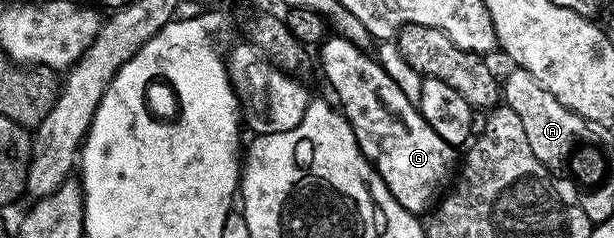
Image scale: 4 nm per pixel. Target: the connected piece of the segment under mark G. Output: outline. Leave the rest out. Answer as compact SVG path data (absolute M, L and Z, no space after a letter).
M338 36L326 37L325 41L320 43L320 50L319 70L325 73L326 80L333 85L333 90L337 93L336 101L355 132L361 155L375 167L383 184L387 184L391 196L395 196L395 200L399 200L399 204L407 208L407 212L421 216L424 215L424 210L432 211L454 181L455 171L459 166L458 155L457 158L453 155L456 154L455 148L447 144L447 140L443 140L443 136L439 136L439 132L431 128L431 124L427 124L420 109L403 96L398 84L391 80L391 76L387 76L387 72L383 72L372 53Z

